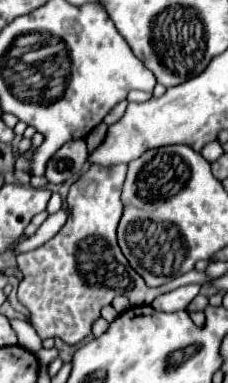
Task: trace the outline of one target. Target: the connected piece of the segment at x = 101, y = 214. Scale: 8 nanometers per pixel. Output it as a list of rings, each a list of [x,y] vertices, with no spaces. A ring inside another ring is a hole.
[[[92,165],[68,193],[68,221],[42,247],[20,253],[16,257],[22,281],[18,285],[18,299],[30,311],[30,321],[40,339],[60,337],[68,345],[76,345],[90,335],[92,323],[100,317],[100,309],[116,295],[126,295],[132,305],[150,305],[158,295],[172,291],[186,283],[212,283],[206,273],[192,269],[190,273],[170,281],[162,287],[148,287],[144,279],[128,265],[116,243],[116,227],[122,215],[120,189],[126,177],[126,165]]]

